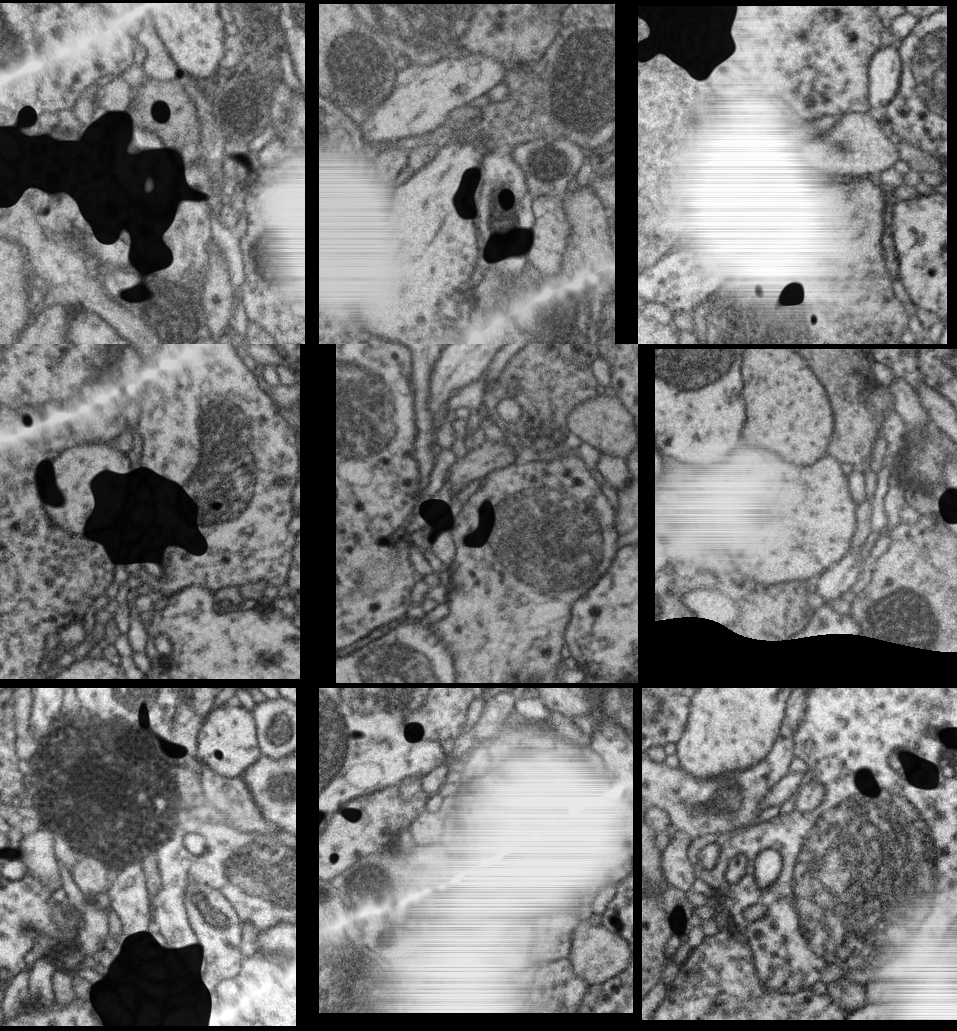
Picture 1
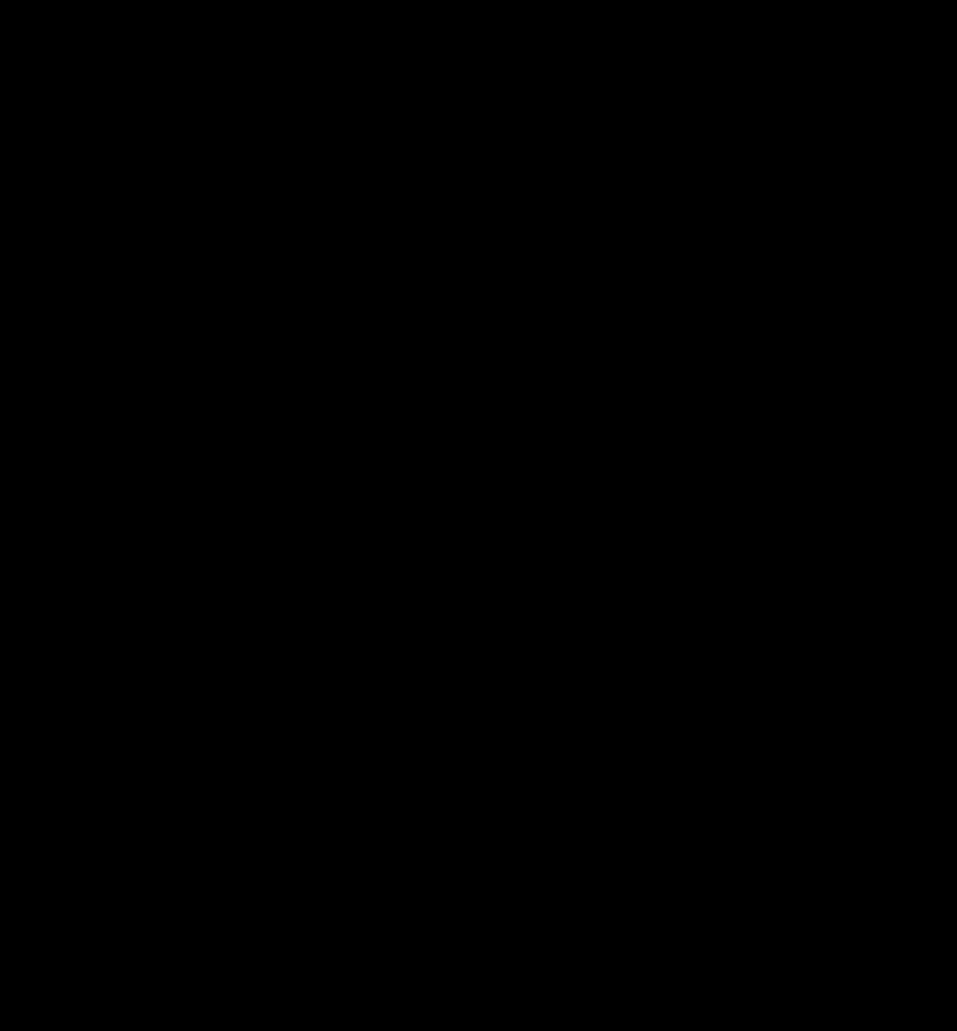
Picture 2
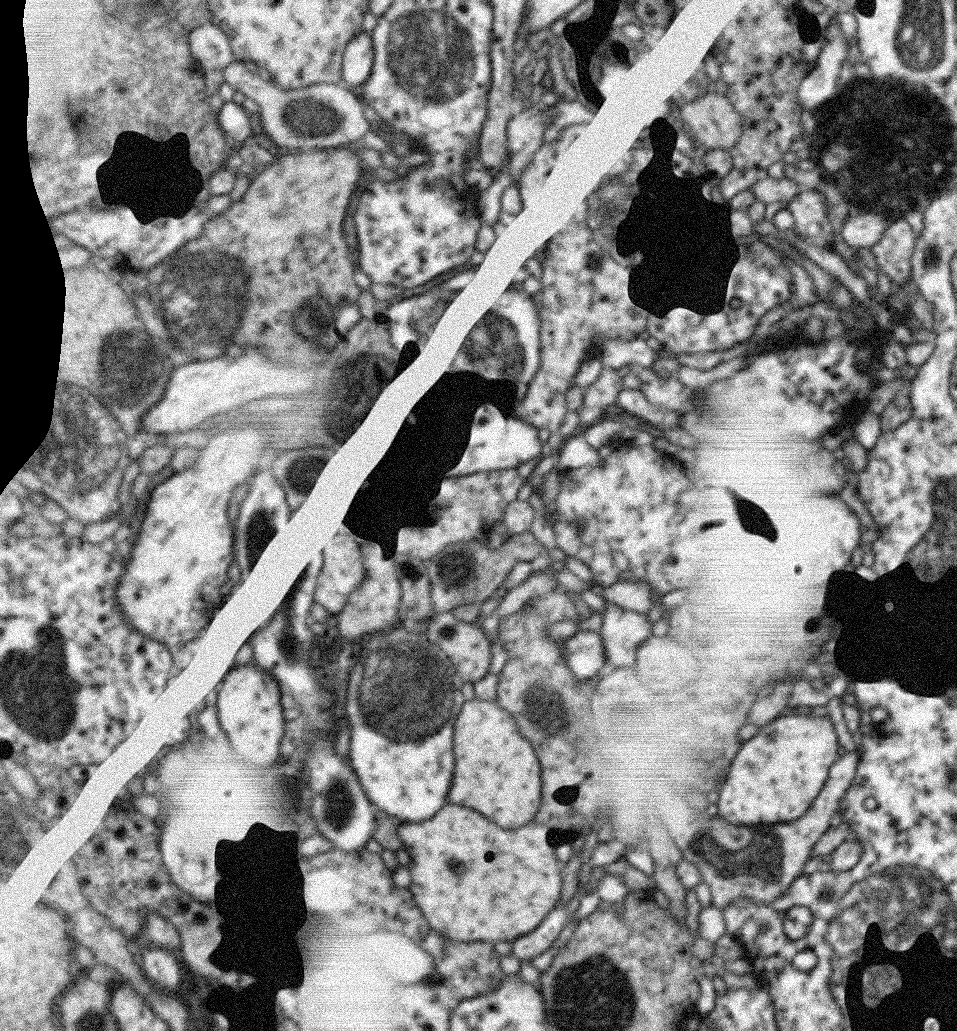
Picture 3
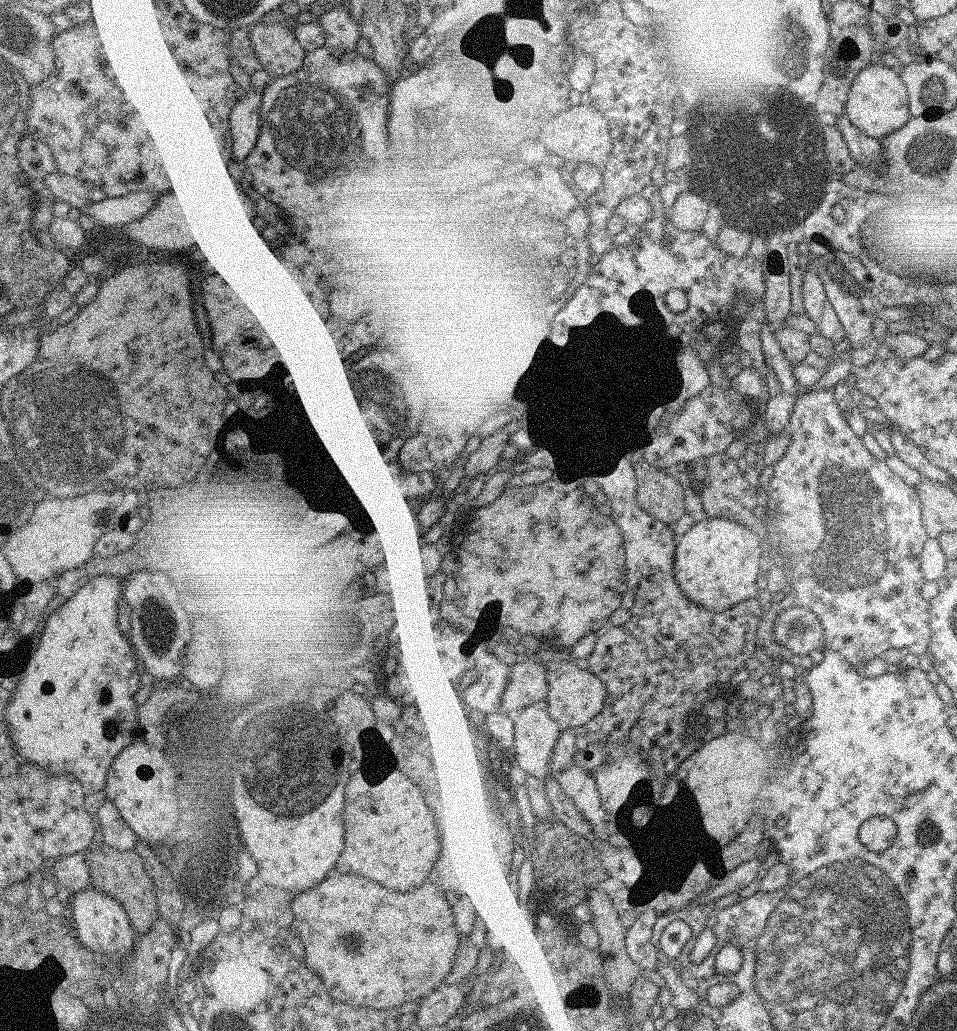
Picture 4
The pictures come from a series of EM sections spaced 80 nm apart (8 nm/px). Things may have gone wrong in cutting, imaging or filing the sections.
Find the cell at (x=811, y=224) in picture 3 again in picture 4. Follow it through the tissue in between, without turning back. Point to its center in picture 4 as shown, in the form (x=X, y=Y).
(x=689, y=211)

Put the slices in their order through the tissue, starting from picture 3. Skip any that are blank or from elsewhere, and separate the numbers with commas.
3, 1, 4

